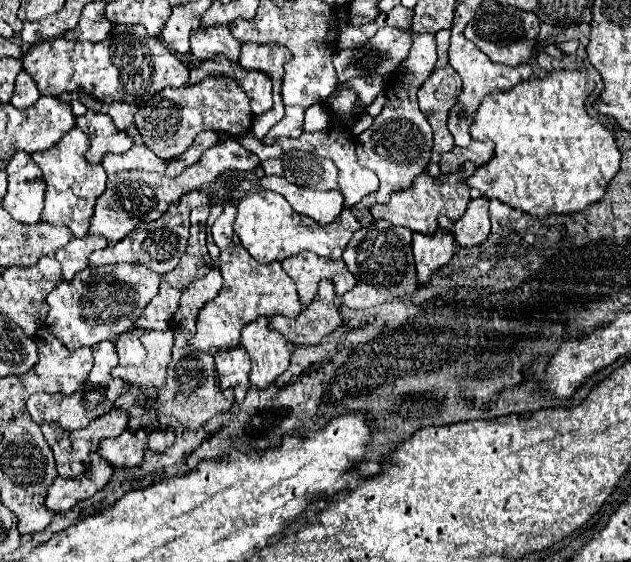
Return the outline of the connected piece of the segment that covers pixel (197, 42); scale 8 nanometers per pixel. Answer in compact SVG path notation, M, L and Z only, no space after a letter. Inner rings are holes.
M214 25L206 29L194 29L190 33L190 51L200 59L210 59L214 55L226 55L232 61L240 57L240 41L234 41L228 25Z

